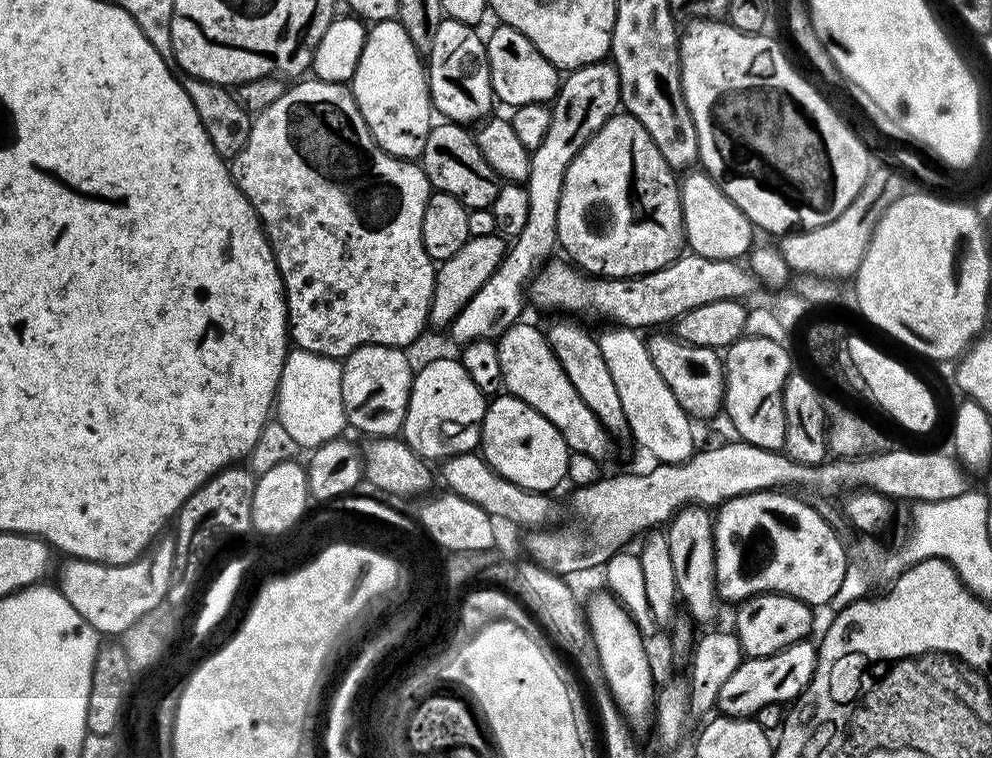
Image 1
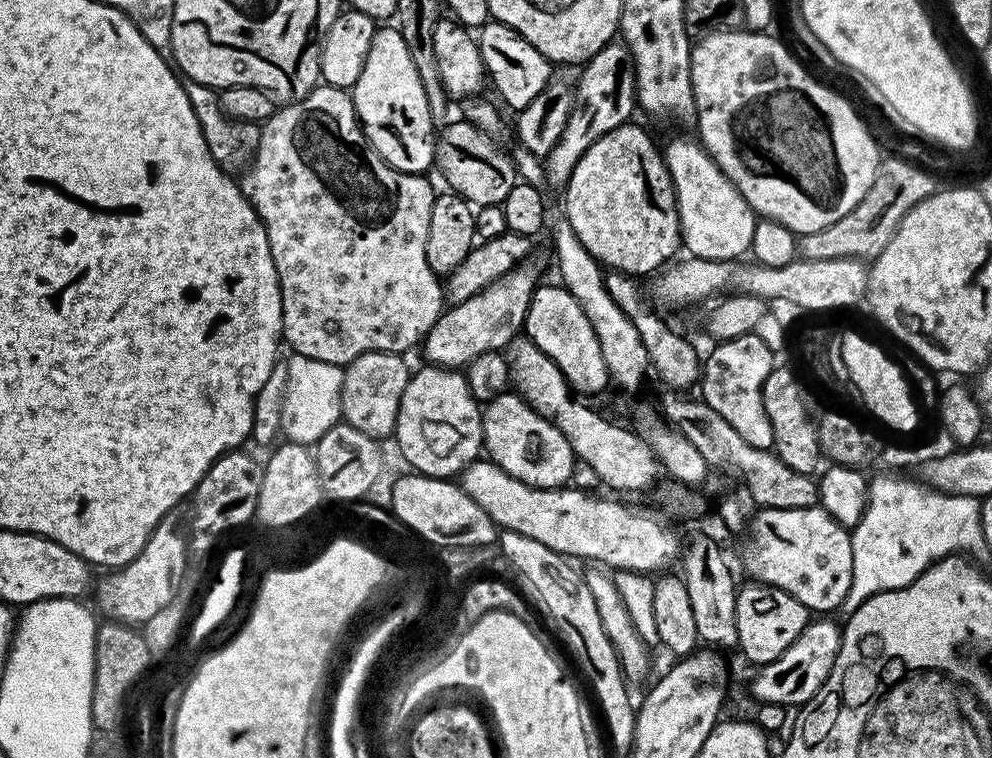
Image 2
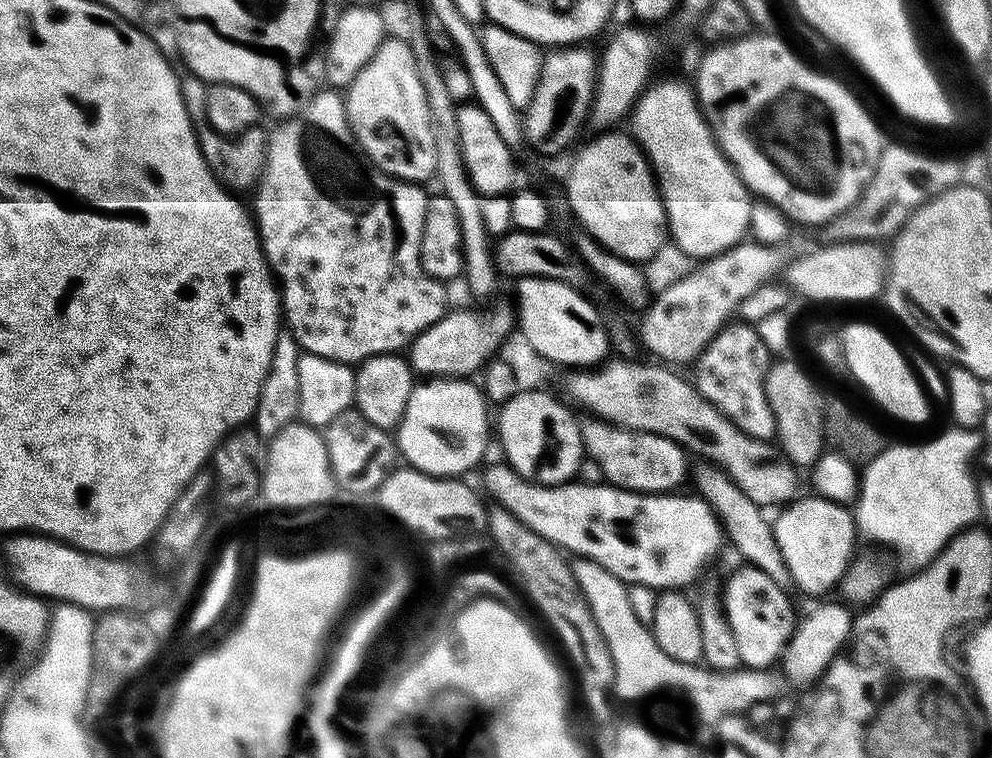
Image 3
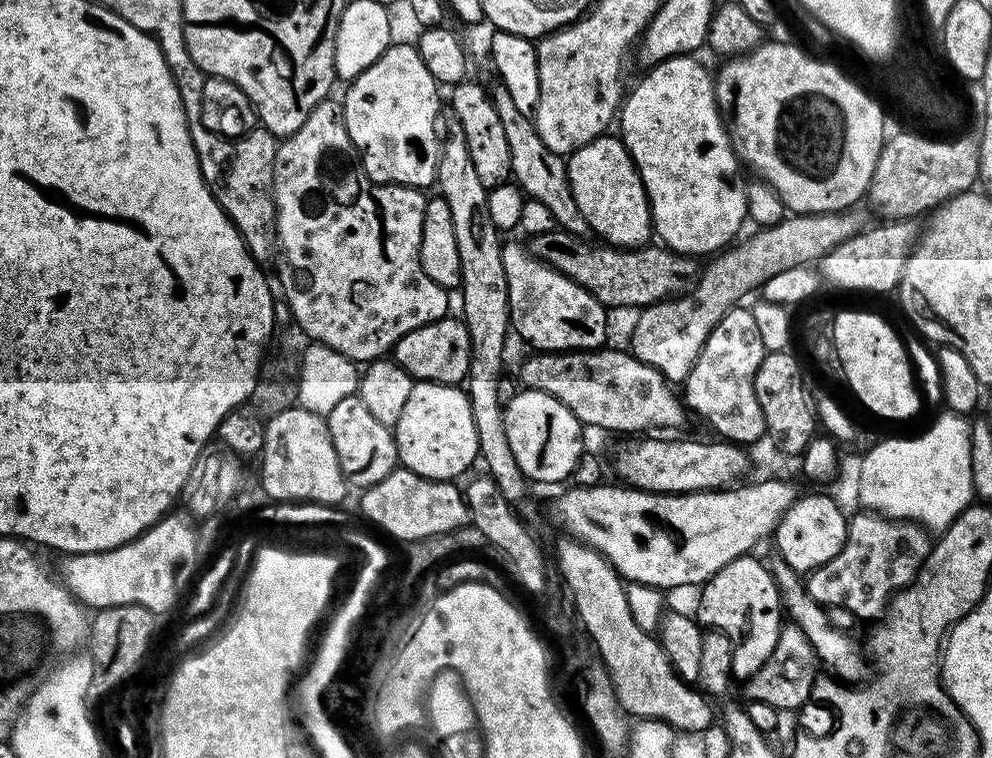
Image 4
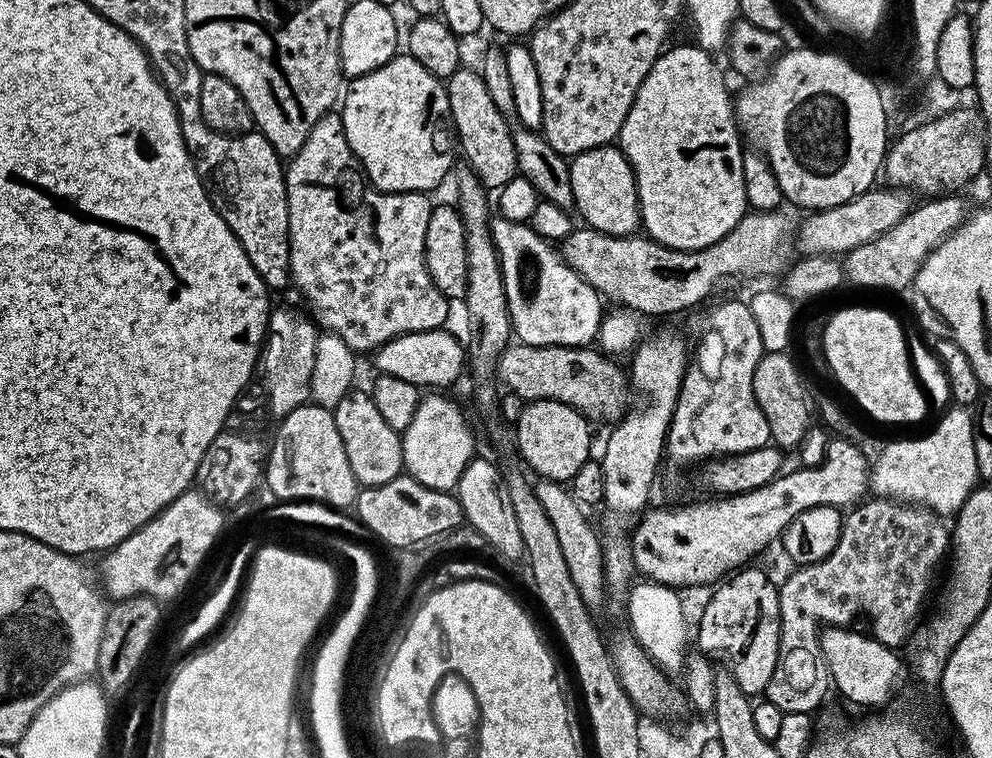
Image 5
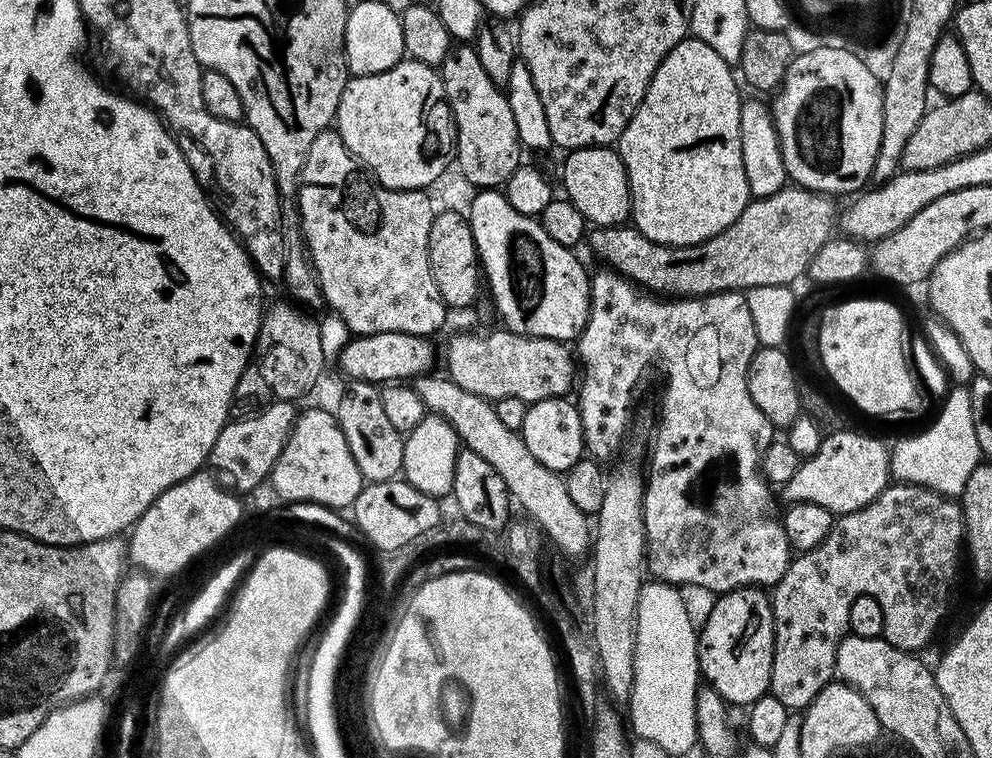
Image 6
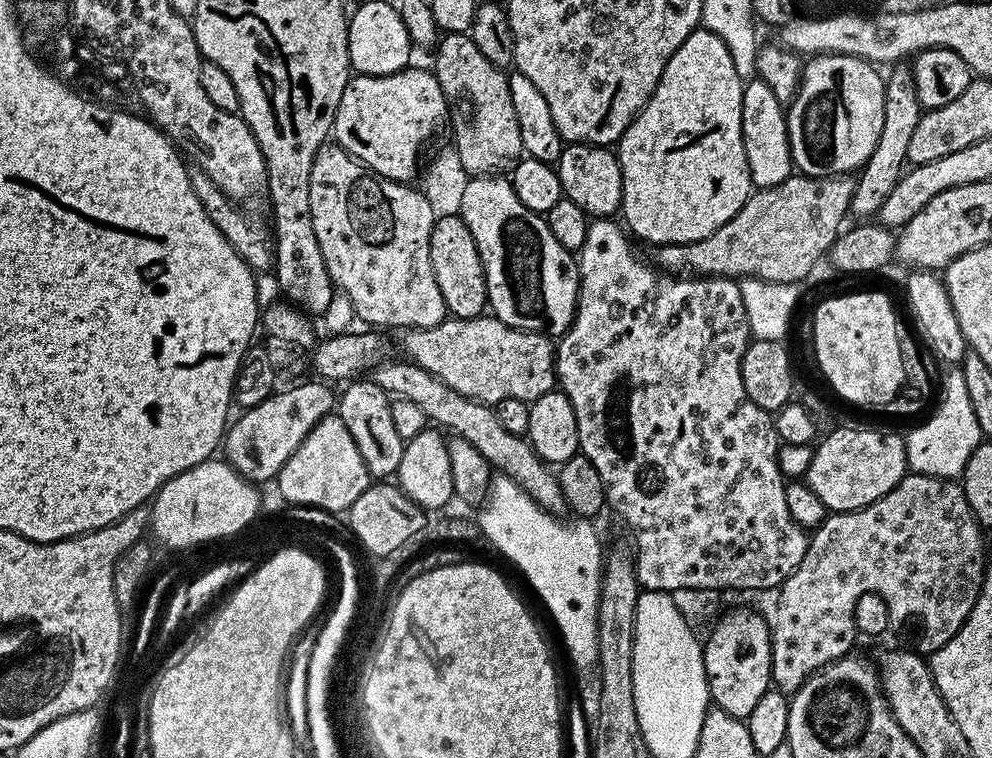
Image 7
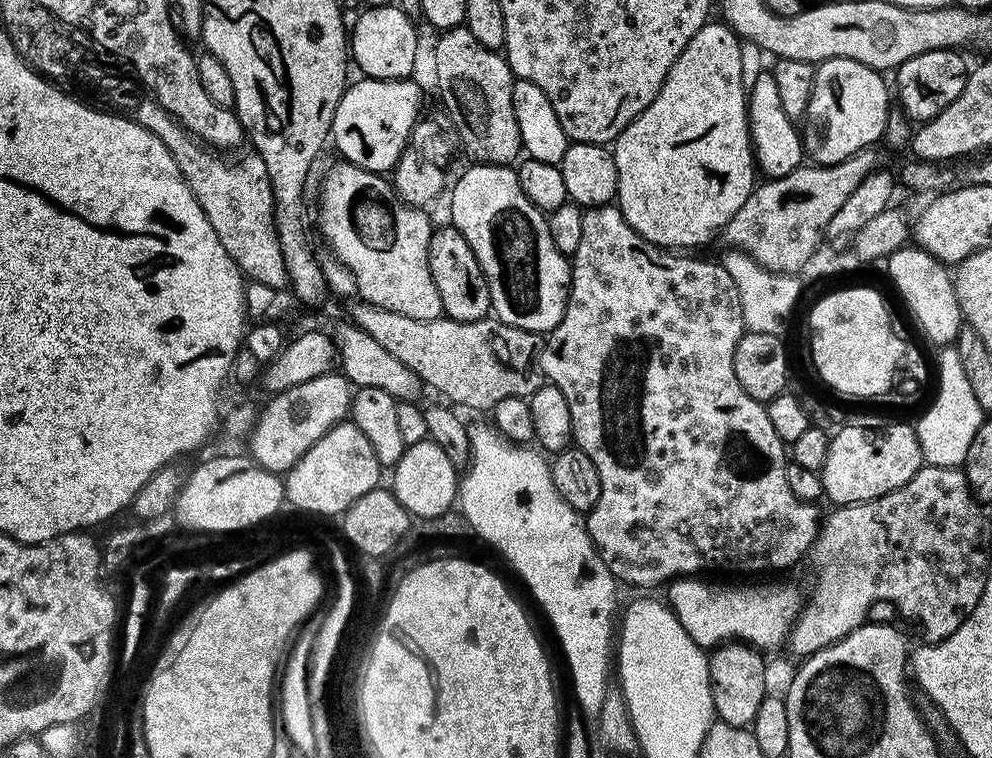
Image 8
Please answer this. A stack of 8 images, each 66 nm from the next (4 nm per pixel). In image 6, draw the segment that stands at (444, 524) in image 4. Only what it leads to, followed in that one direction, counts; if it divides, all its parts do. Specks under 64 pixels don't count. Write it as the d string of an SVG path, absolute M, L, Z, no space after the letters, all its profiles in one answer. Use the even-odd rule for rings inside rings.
M403 478L377 480L365 483L358 494L354 505L354 520L358 526L364 525L369 536L384 548L392 548L397 544L406 544L418 534L426 534L426 530L434 530L442 522L440 516L441 501L430 494L422 494L414 486L410 486Z

